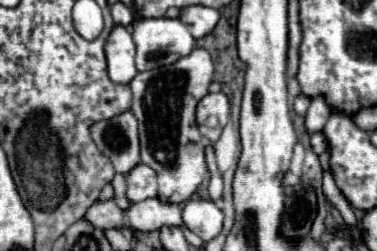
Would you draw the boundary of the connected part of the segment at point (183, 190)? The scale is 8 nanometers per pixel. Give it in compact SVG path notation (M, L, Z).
M199 46L171 66L139 72L129 84L133 90L131 112L139 120L141 162L157 172L159 200L167 204L187 202L205 180L207 166L203 138L195 122L195 108L209 92L213 80L211 54Z

